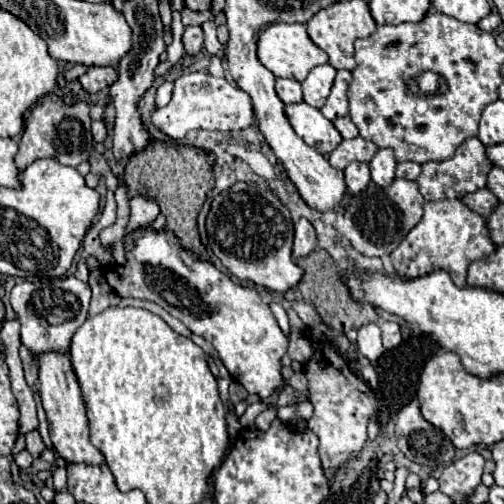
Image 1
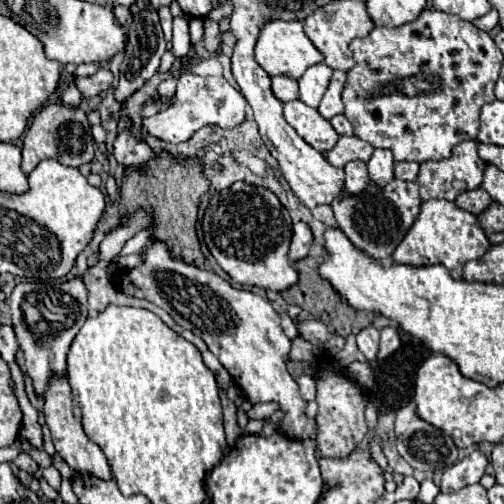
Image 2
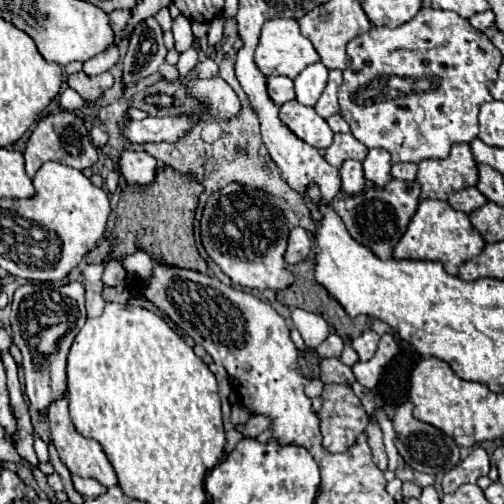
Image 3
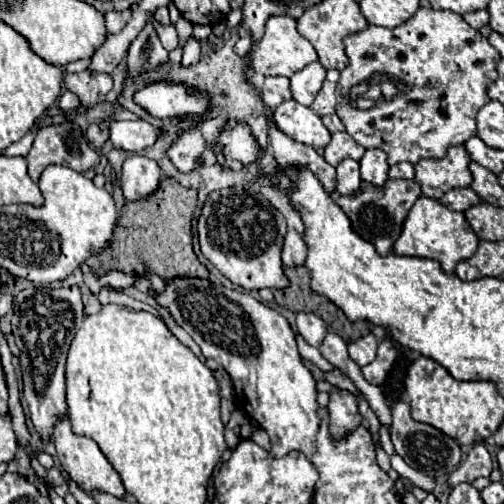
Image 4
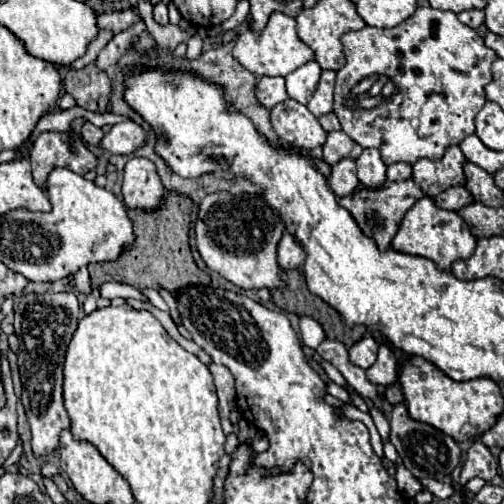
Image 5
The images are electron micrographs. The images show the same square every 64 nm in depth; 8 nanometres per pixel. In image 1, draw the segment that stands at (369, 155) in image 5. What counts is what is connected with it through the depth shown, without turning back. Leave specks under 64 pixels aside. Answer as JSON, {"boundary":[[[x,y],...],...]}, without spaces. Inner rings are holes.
{"boundary":[[[380,148],[376,152],[376,156],[370,160],[370,176],[372,180],[380,186],[380,188],[388,188],[394,180],[394,168],[396,168],[396,160],[394,160],[394,152],[390,148]]]}

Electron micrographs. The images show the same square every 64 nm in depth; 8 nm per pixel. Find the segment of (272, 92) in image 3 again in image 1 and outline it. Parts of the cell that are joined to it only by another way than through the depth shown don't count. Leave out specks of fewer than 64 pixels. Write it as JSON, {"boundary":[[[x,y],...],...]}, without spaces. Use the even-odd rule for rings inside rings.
{"boundary":[[[276,78],[276,94],[284,104],[300,102],[302,100],[300,82],[292,80],[292,78]]]}

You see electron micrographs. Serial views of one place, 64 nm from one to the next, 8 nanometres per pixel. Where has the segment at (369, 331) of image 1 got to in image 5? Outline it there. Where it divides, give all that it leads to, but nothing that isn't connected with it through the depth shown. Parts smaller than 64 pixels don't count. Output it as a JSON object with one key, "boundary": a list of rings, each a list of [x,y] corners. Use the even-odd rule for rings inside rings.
{"boundary":[[[366,336],[350,348],[350,362],[354,366],[360,366],[362,370],[368,370],[376,362],[376,354],[378,354],[376,340],[372,336]]]}

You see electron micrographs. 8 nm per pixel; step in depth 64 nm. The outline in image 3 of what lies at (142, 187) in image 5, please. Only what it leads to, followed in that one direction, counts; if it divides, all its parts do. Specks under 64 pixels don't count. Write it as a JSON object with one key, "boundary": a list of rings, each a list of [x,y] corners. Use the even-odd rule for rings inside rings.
{"boundary":[[[128,150],[120,158],[120,172],[126,184],[148,186],[152,184],[152,180],[156,180],[158,164],[142,150]]]}

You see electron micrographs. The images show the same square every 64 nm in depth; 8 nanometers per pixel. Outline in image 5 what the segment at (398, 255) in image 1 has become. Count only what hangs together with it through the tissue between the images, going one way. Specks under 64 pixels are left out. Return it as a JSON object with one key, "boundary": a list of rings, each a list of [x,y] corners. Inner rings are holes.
{"boundary":[[[424,196],[414,204],[414,208],[410,208],[406,212],[396,236],[392,238],[392,248],[398,252],[404,252],[404,254],[424,256],[424,258],[432,260],[438,268],[440,268],[440,260],[442,260],[442,270],[448,272],[454,260],[466,260],[468,256],[472,256],[472,252],[476,248],[476,238],[470,234],[470,228],[456,212],[442,210],[442,208],[434,206],[432,198]]]}

